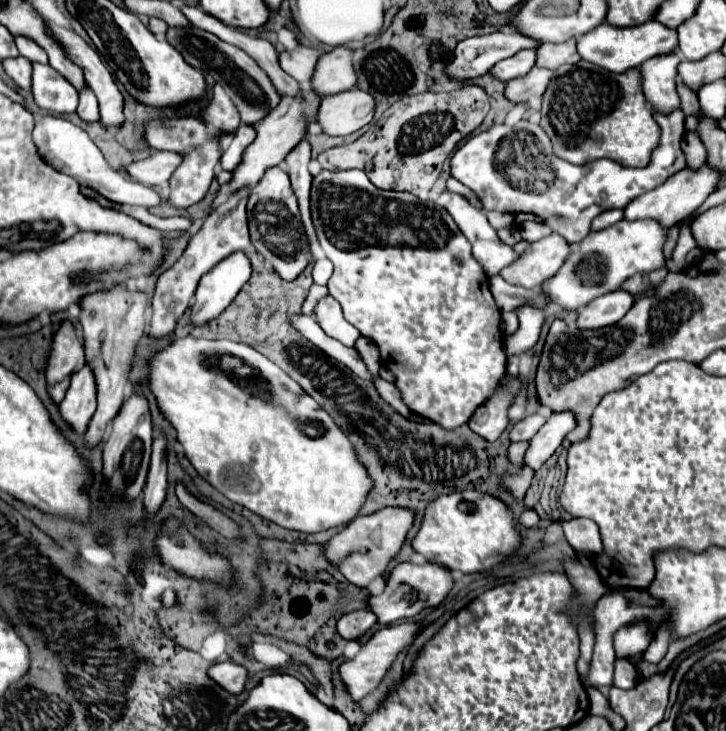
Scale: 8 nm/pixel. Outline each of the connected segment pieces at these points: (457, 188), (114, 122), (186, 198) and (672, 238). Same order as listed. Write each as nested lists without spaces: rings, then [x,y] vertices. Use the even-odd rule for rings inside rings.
[[[450,177],[448,179],[447,188],[453,193],[462,194],[463,196],[466,196],[470,204],[472,204],[474,207],[476,208],[482,207],[482,205],[480,204],[480,201],[478,200],[478,198],[476,198],[476,195],[474,194],[474,192],[472,192],[469,188],[466,188],[466,186],[458,182],[458,180],[456,180],[455,178]]]
[[[46,20],[44,24],[46,24],[46,34],[48,34],[50,38],[54,38],[54,40],[62,46],[66,58],[72,60],[76,66],[82,68],[84,78],[86,78],[86,84],[90,84],[90,90],[92,90],[92,92],[96,94],[96,98],[98,98],[98,104],[100,104],[100,122],[102,122],[104,126],[120,126],[120,124],[124,122],[124,114],[122,114],[122,104],[124,104],[124,102],[122,102],[122,94],[120,94],[120,90],[118,90],[118,86],[116,86],[112,74],[108,72],[108,68],[102,64],[98,52],[96,52],[94,48],[90,48],[76,32],[68,30],[68,28],[62,28],[62,26],[56,26],[56,24],[50,22],[50,20]]]
[[[186,116],[186,118],[174,118],[174,120],[148,120],[144,122],[144,132],[146,132],[146,142],[154,148],[154,150],[162,150],[162,152],[176,152],[182,156],[180,166],[174,170],[172,178],[170,178],[170,202],[176,208],[188,208],[196,202],[200,202],[212,180],[214,180],[214,168],[220,162],[220,138],[214,134],[206,132],[204,122],[200,122],[194,116]]]
[[[675,225],[670,228],[667,241],[663,249],[666,258],[670,258],[670,256],[672,255],[672,252],[677,244],[678,236],[679,236],[679,227],[678,225]]]

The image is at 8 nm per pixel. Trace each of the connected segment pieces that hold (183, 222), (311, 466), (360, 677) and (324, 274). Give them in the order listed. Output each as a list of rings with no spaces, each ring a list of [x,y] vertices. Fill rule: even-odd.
[[[152,214],[146,216],[146,224],[148,226],[154,226],[154,228],[158,228],[162,232],[188,230],[188,228],[192,228],[192,222],[188,222],[186,218],[158,218],[158,216],[152,216]]]
[[[194,336],[176,338],[170,346],[154,352],[148,368],[148,386],[162,416],[176,430],[184,456],[192,462],[196,472],[228,500],[296,532],[320,532],[324,528],[348,524],[356,518],[362,500],[372,488],[372,480],[366,468],[356,460],[350,440],[312,396],[308,396],[284,370],[252,346],[232,340],[204,340]],[[212,354],[238,356],[260,372],[268,382],[268,390],[252,392],[232,382],[220,370],[206,368],[204,356]]]
[[[400,622],[400,624],[384,626],[366,644],[362,644],[356,658],[340,664],[340,668],[338,668],[340,680],[354,702],[362,700],[366,694],[370,694],[382,682],[382,678],[386,676],[394,658],[398,656],[398,652],[404,650],[404,646],[410,646],[414,642],[414,638],[418,636],[418,632],[420,632],[420,622]]]
[[[320,258],[320,260],[316,260],[316,264],[314,264],[314,282],[316,284],[320,284],[320,286],[326,286],[328,284],[328,280],[330,280],[330,276],[332,276],[332,262],[328,260],[328,258]]]

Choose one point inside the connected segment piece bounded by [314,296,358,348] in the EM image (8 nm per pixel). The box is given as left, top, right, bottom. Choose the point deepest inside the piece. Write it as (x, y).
(328, 312)

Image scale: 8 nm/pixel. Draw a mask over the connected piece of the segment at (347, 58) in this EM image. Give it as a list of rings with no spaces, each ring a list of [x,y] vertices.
[[[338,46],[318,60],[318,68],[314,72],[312,88],[326,94],[338,94],[344,90],[352,90],[356,86],[356,70],[352,62],[352,50],[346,46]]]

